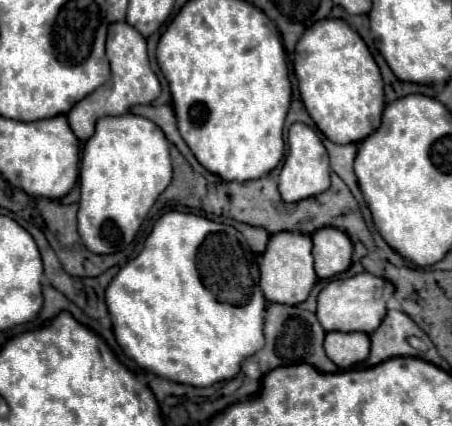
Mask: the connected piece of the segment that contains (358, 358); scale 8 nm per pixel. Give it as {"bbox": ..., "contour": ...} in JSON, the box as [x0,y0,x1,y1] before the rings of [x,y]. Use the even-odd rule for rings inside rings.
{"bbox":[324,334,370,370],"contour":[[[326,334],[324,348],[328,358],[342,370],[352,364],[364,362],[370,354],[370,336],[368,334]]]}

